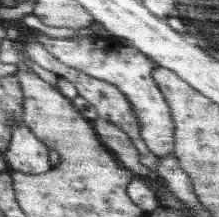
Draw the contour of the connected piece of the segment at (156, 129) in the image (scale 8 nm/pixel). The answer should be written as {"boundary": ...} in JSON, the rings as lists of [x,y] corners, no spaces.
{"boundary":[[[31,31],[31,33],[61,63],[91,77],[108,81],[119,88],[132,103],[133,111],[140,125],[141,139],[150,148],[153,155],[159,158],[168,153],[174,153],[176,124],[172,118],[171,107],[155,80],[155,69],[159,66],[156,61],[141,53],[141,50],[131,43],[125,44],[124,40],[116,37],[104,38],[97,35],[85,35],[57,39],[39,31]]]}

